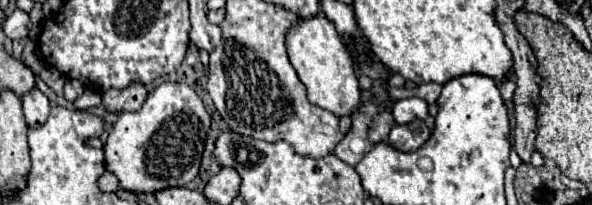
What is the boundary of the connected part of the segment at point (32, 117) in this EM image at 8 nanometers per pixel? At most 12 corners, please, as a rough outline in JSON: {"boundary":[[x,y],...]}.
{"boundary":[[33,87],[21,97],[29,127],[47,121],[47,95]]}

